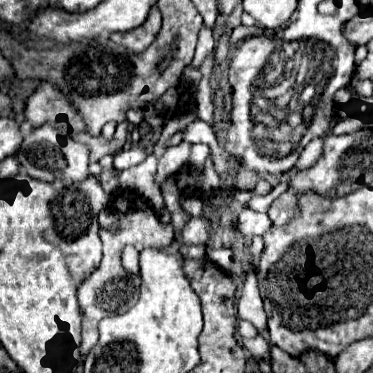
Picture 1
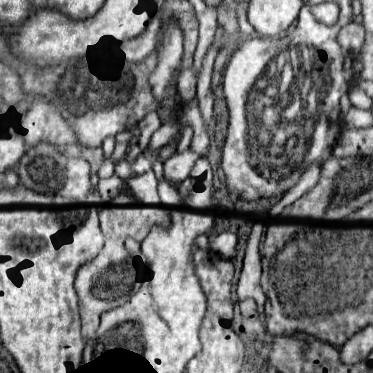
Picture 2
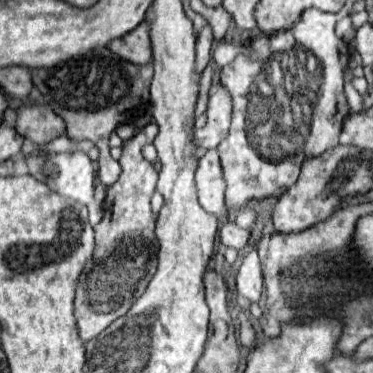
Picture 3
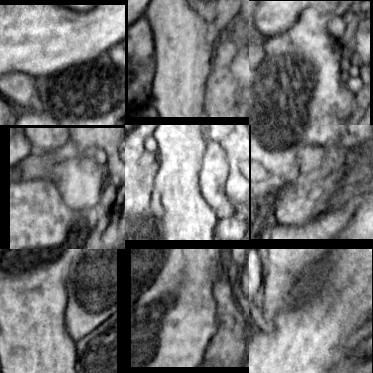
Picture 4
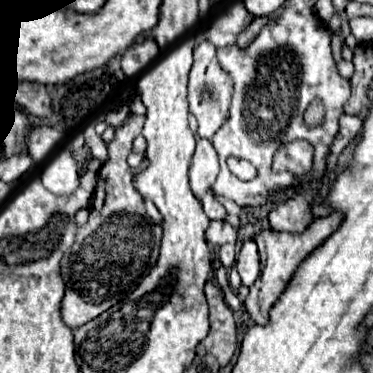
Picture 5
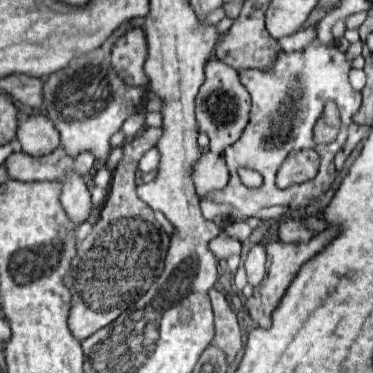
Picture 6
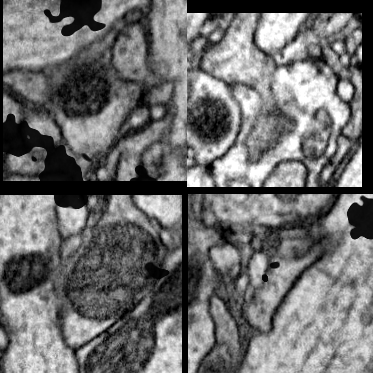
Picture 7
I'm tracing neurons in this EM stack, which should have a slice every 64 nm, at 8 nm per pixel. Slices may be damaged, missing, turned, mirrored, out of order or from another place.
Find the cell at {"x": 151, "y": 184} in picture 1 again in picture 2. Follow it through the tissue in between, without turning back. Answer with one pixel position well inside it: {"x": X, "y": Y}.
{"x": 144, "y": 188}

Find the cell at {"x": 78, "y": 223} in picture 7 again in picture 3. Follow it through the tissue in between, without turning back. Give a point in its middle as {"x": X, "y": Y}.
{"x": 70, "y": 175}

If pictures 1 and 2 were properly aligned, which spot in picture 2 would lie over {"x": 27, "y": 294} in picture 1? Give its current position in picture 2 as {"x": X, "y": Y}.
{"x": 27, "y": 285}

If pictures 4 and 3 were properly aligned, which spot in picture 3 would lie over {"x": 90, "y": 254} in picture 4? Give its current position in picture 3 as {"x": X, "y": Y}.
{"x": 98, "y": 255}

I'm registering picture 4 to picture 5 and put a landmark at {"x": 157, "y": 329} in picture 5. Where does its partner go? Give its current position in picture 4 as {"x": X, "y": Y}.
{"x": 169, "y": 329}

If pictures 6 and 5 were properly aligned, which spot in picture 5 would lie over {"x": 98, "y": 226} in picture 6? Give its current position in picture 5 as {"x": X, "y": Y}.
{"x": 90, "y": 216}

